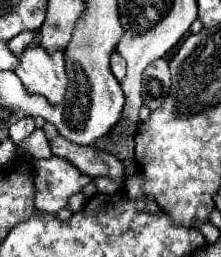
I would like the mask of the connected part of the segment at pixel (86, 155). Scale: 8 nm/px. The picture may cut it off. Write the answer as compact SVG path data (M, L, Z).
M56 136L54 140L50 140L50 150L54 156L64 156L66 160L70 160L76 168L82 170L82 174L90 178L100 178L100 176L122 178L124 176L124 164L110 152L78 146L62 136Z

